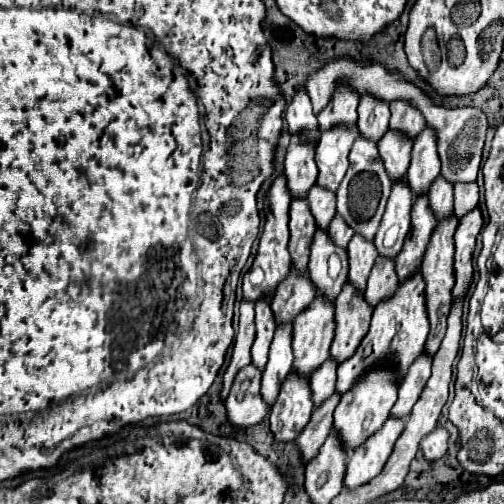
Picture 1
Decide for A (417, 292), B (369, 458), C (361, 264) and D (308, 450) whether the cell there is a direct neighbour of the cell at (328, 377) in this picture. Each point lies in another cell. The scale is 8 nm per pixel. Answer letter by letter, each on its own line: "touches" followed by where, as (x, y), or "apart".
A: touches (336, 375)
B: apart
C: apart
D: touches (325, 399)

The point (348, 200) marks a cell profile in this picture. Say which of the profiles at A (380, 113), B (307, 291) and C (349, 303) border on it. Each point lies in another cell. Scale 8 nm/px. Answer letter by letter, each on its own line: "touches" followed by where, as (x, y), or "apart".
A: touches (369, 137)
B: apart
C: apart

